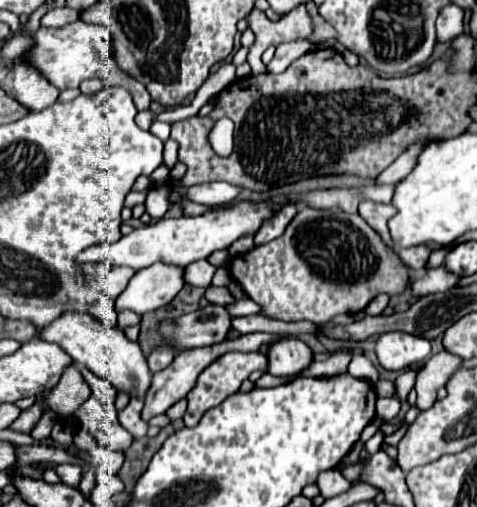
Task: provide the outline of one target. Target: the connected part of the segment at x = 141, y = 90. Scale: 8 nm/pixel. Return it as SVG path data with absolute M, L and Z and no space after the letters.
M81 20L61 26L61 28L41 26L33 34L33 46L25 52L25 62L31 64L35 70L39 70L39 74L45 76L59 90L79 88L79 84L87 78L101 78L107 86L127 88L133 96L137 110L151 110L151 96L149 96L147 88L117 68L117 64L113 60L111 36L109 36L109 30L103 26L85 24Z

